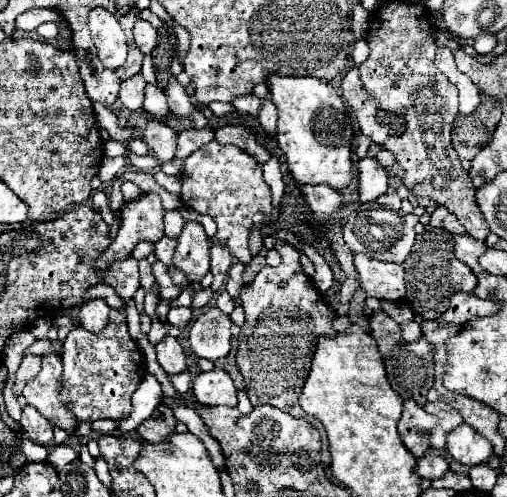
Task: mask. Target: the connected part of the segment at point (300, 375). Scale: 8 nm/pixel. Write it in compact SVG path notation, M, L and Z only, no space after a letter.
M278 239L274 249L280 251L282 263L278 267L266 265L252 283L242 287L240 293L246 323L240 327L238 335L240 345L236 365L244 377L244 391L254 407L268 403L294 417L308 419L298 405L298 397L310 371L318 337L336 333L332 327L336 313L322 301L322 295L314 289L312 279L302 273L298 251L284 239Z

